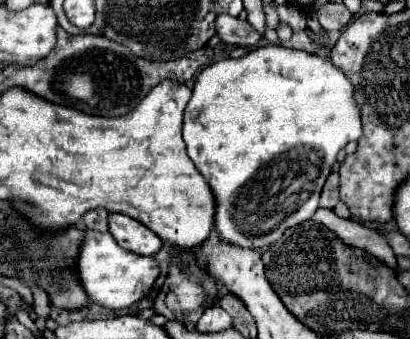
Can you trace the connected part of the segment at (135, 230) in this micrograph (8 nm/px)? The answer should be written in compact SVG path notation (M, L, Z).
M109 214L109 232L115 238L115 242L141 256L153 256L161 248L161 238L153 234L149 228L145 228L141 222L127 218L127 214Z

